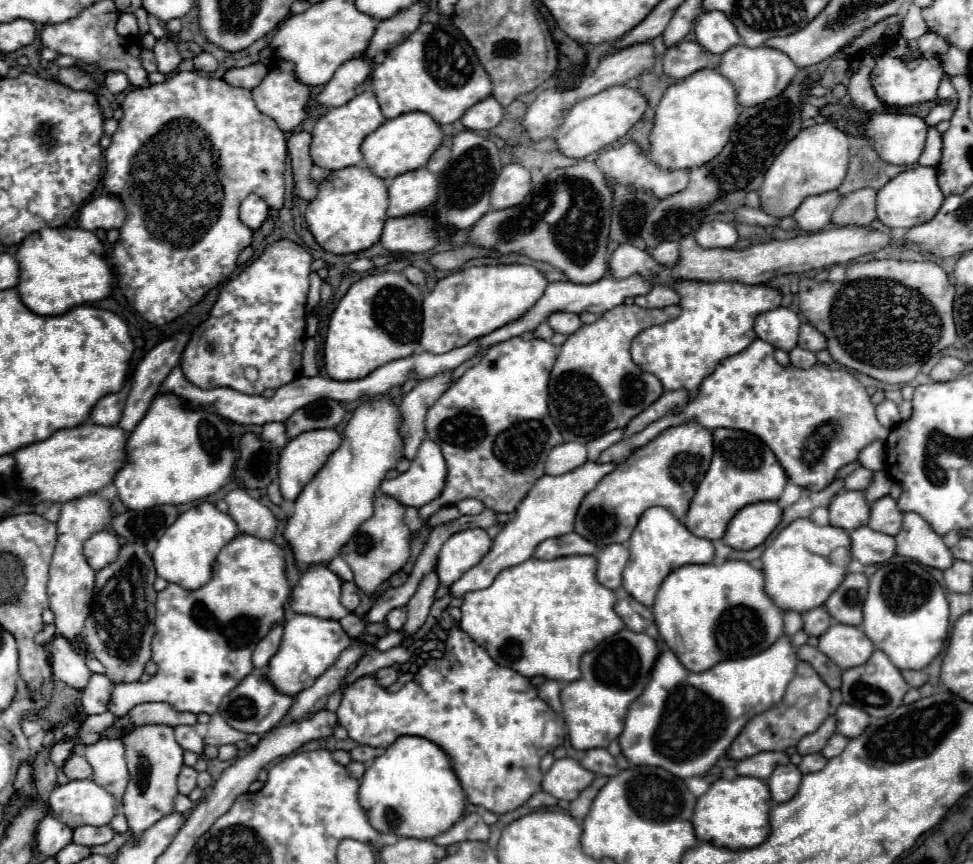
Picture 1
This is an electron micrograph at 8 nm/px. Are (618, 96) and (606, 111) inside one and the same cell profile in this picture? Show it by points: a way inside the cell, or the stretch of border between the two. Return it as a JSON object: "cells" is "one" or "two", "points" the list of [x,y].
{"cells":"one","points":[[614,103]]}

